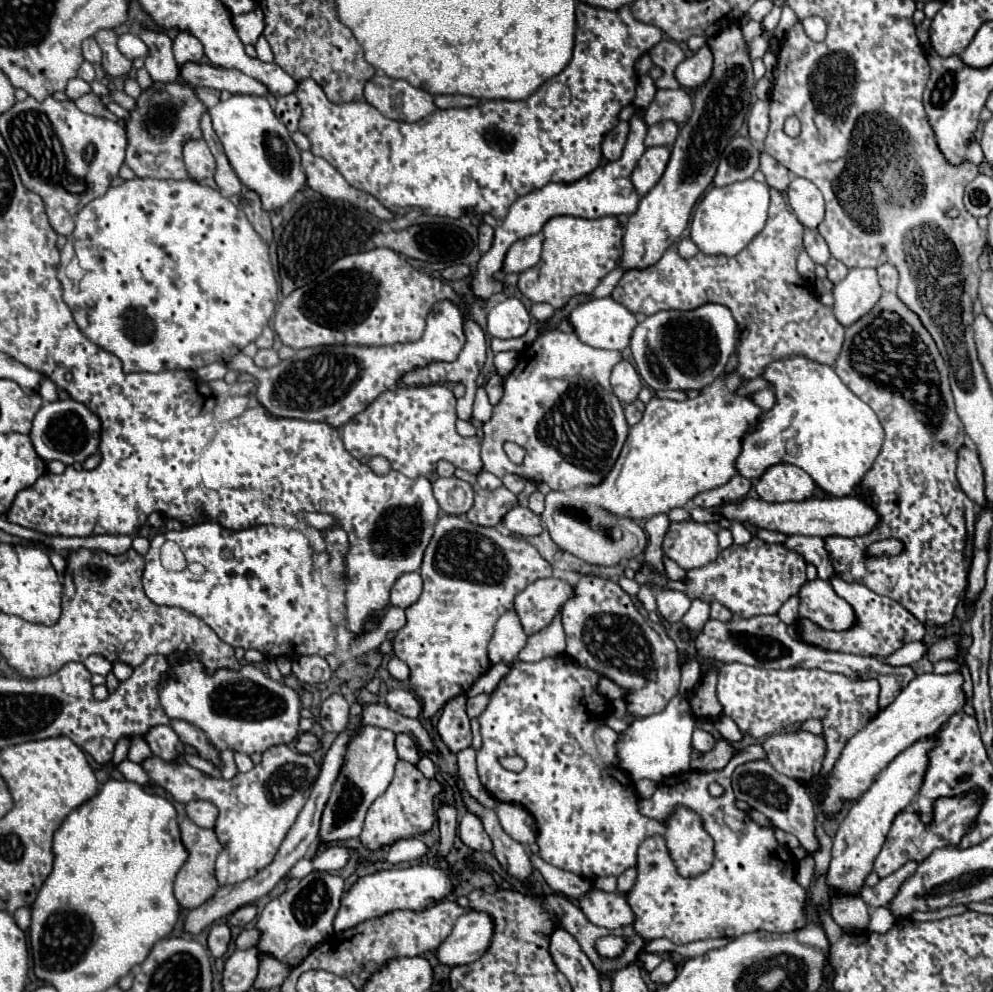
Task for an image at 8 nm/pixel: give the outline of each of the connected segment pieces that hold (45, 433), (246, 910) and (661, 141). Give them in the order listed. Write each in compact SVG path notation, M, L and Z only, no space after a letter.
M68 398L68 400L46 402L38 410L28 436L30 436L30 442L36 450L36 454L44 462L60 460L64 464L74 464L74 462L84 462L88 456L92 456L98 450L100 432L102 432L100 418L82 402Z
M246 904L246 906L240 906L234 914L230 914L230 916L228 916L228 922L234 924L234 926L244 928L244 926L248 926L254 918L256 918L256 906L254 906L254 904Z
M662 122L662 124L654 124L648 128L648 134L644 138L644 144L650 146L664 146L664 148L672 148L674 140L678 136L678 126L674 122Z

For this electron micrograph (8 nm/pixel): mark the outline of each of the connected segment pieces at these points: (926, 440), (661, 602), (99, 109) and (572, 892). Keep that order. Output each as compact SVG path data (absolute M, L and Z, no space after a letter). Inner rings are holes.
M882 294L866 316L846 328L834 370L876 412L886 440L860 482L860 498L878 512L878 524L864 536L826 536L830 562L844 582L864 584L900 602L924 626L948 624L966 590L976 512L956 480L956 452L964 444L964 428L954 410L946 362L918 316L896 294ZM916 408L928 408L928 416ZM884 538L900 540L904 550L898 556L864 556L864 548Z
M656 590L656 604L658 612L666 622L680 622L686 610L690 608L690 600L684 592L674 592L674 590Z
M86 94L86 96L82 96L82 98L78 98L76 100L76 106L82 110L82 112L86 112L86 114L94 114L94 116L106 116L106 118L110 118L110 120L114 120L114 122L120 122L112 112L108 112L106 110L106 106L102 104L102 100L96 96L96 94Z
M530 854L530 862L536 870L540 870L540 874L544 876L544 880L548 882L548 886L556 892L562 894L570 900L580 900L590 888L590 880L572 872L566 872L562 868L554 868L552 864L546 864L538 854Z

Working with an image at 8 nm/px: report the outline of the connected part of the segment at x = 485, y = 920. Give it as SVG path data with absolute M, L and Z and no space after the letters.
M468 912L460 916L450 936L438 948L438 960L446 966L476 962L490 946L494 936L494 920L486 912Z

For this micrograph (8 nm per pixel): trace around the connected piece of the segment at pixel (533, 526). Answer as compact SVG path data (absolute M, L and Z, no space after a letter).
M514 506L506 512L506 516L502 518L502 524L520 536L536 536L542 532L542 522L540 516L536 516L530 508L522 508L522 506Z

